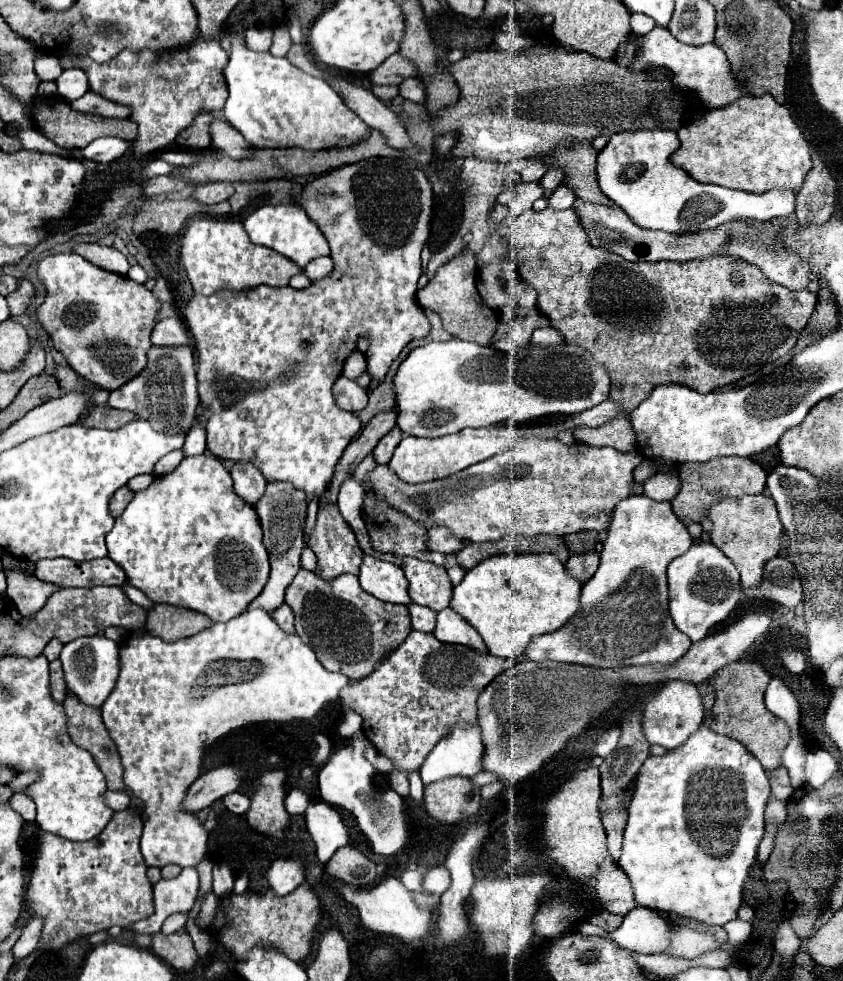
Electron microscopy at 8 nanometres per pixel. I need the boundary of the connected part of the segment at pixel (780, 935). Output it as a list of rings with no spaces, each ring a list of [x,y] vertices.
[[[782,922],[780,928],[778,928],[778,932],[776,932],[776,938],[774,938],[774,948],[776,948],[776,952],[778,952],[780,956],[784,956],[788,962],[792,962],[794,956],[796,956],[796,952],[800,950],[800,946],[802,946],[802,942],[800,942],[800,938],[792,932],[790,924],[788,924],[788,922]]]

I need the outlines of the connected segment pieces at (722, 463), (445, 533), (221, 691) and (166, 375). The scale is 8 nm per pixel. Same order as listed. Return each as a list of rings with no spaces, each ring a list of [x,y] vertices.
[[[716,458],[704,463],[685,463],[678,468],[681,488],[676,498],[672,500],[674,514],[688,526],[690,522],[700,522],[708,516],[710,504],[730,496],[740,498],[744,494],[762,494],[766,488],[766,472],[760,464],[748,460],[748,458]]]
[[[440,526],[428,530],[428,540],[430,540],[428,548],[442,554],[456,554],[462,548],[462,540],[456,538],[448,528],[440,528]]]
[[[246,610],[240,616],[232,618],[230,622],[216,622],[214,626],[206,628],[204,632],[190,636],[190,638],[182,638],[176,642],[164,642],[158,636],[152,636],[148,632],[142,634],[134,634],[128,636],[122,644],[120,644],[120,676],[116,682],[116,688],[112,690],[108,702],[102,706],[102,716],[104,716],[104,724],[118,748],[122,766],[124,766],[124,784],[126,788],[132,792],[132,796],[140,798],[144,802],[144,834],[140,840],[140,848],[142,848],[142,856],[146,860],[148,866],[166,866],[166,864],[178,864],[182,868],[196,868],[202,860],[208,858],[208,832],[204,830],[204,826],[200,824],[200,820],[194,816],[194,812],[188,812],[184,808],[184,796],[188,792],[188,788],[192,786],[192,782],[200,776],[200,768],[204,762],[204,752],[210,744],[214,744],[218,738],[248,726],[248,724],[258,724],[258,722],[290,722],[290,720],[310,720],[314,718],[326,704],[336,702],[338,700],[338,692],[348,684],[348,678],[344,674],[332,674],[326,668],[322,668],[322,664],[318,662],[316,654],[312,652],[310,646],[306,646],[296,634],[288,634],[284,632],[266,610]]]
[[[190,346],[184,348],[158,348],[148,350],[148,364],[142,374],[118,390],[110,392],[110,408],[130,410],[142,420],[150,422],[154,430],[164,434],[188,432],[198,410],[198,382],[196,382],[196,364]]]

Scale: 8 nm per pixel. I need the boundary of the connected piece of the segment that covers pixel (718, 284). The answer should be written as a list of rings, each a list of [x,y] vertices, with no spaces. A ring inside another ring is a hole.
[[[548,206],[540,212],[526,210],[516,220],[510,220],[502,234],[516,244],[520,278],[538,292],[538,310],[546,314],[566,340],[588,350],[610,374],[614,386],[610,398],[622,406],[622,414],[600,428],[576,428],[574,438],[588,446],[612,446],[620,452],[630,452],[636,446],[630,412],[660,384],[682,384],[706,394],[790,354],[818,304],[816,294],[810,290],[788,290],[766,280],[754,264],[728,254],[682,264],[666,260],[628,262],[604,248],[590,246],[574,208],[554,210]]]

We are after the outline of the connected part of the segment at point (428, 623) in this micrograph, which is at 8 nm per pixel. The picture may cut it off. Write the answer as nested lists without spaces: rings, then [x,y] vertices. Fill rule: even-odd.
[[[410,604],[408,606],[410,616],[412,616],[412,628],[418,632],[428,632],[432,634],[432,628],[436,628],[436,612],[432,608],[426,606],[418,606],[418,604]]]

